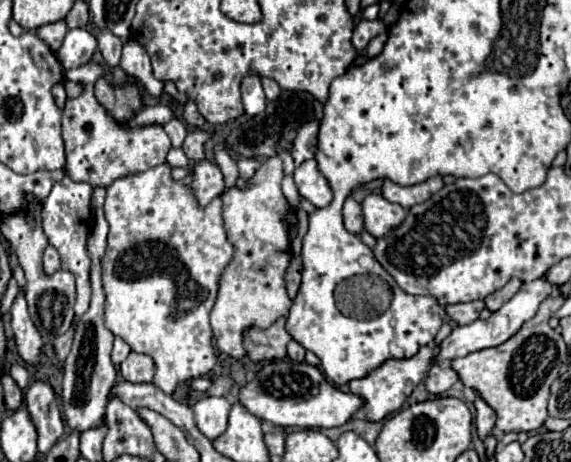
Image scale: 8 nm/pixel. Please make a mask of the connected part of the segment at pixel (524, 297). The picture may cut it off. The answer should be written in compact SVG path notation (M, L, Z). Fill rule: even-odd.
M538 277L536 281L530 281L530 283L524 283L520 287L520 291L510 299L506 301L498 311L494 311L490 315L490 319L478 319L470 325L462 325L462 327L454 327L452 333L442 341L438 343L440 345L440 353L436 355L436 363L442 363L442 361L452 361L456 357L464 357L472 351L480 351L480 349L486 349L486 347L496 347L500 343L504 343L506 339L510 339L520 327L524 321L532 319L538 311L538 305L552 293L552 283L546 279L546 277Z

